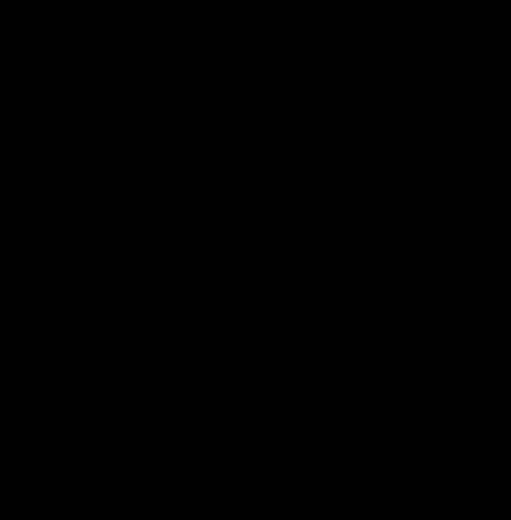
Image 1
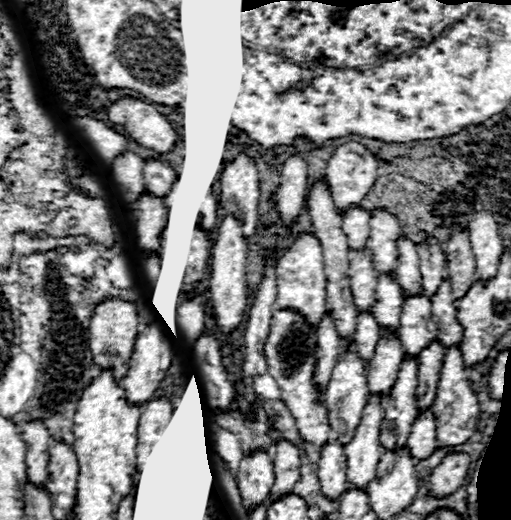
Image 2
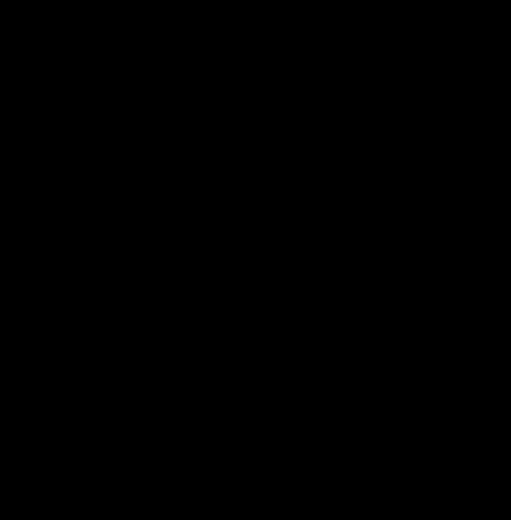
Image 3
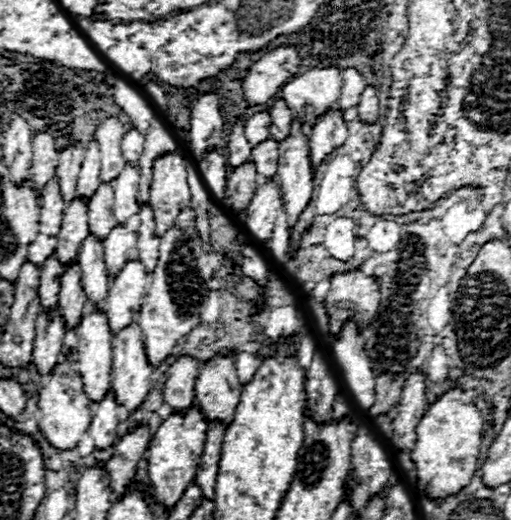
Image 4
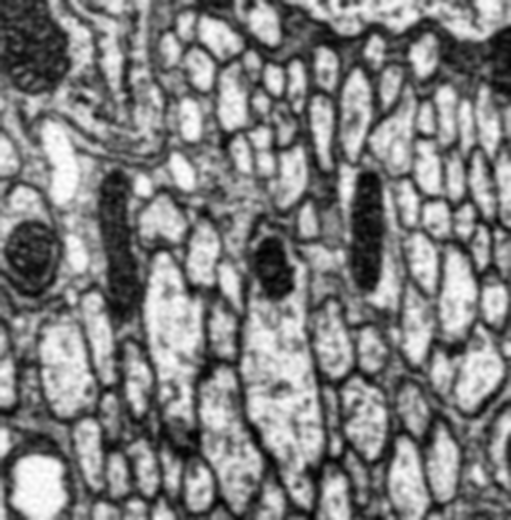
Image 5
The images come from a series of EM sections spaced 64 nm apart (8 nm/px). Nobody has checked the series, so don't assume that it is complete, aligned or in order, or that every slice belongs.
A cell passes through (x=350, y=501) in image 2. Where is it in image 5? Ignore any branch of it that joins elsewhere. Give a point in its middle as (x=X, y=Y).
(x=442, y=375)

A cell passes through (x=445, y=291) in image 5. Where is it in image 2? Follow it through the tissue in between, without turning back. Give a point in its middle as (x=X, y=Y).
(x=364, y=452)

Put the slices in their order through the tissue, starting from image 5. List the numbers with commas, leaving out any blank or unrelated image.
5, 4, 2

